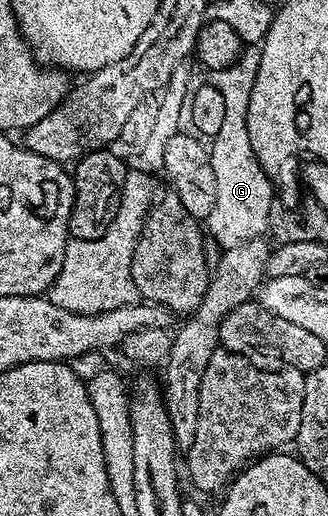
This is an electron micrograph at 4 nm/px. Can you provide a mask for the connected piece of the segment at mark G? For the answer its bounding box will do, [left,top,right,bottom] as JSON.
[205,69,273,251]

